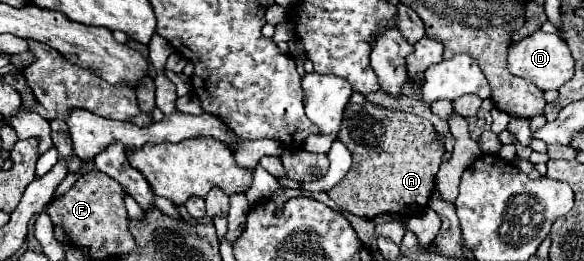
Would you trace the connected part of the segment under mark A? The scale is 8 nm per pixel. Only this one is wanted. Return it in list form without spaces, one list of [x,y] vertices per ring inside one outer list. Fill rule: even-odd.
[[[349,101],[337,139],[353,153],[353,163],[349,173],[329,191],[329,197],[341,209],[365,219],[392,213],[403,217],[419,213],[419,208],[428,206],[445,153],[433,129],[433,123],[423,117],[373,103],[359,105]]]

